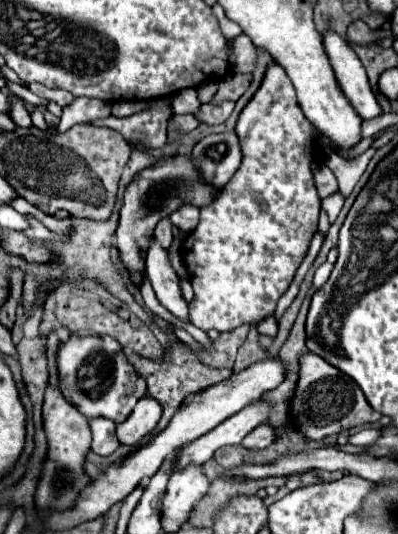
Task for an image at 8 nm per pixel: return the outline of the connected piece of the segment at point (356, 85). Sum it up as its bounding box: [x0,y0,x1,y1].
[322,29,382,119]

